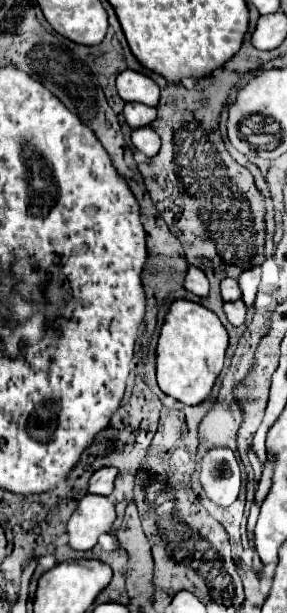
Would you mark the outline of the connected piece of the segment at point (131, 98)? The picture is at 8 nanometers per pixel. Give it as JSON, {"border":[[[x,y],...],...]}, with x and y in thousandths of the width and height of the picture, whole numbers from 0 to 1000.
{"border":[[[456,113],[415,119],[408,148],[436,168],[498,168],[519,175],[547,175],[561,162],[554,139],[526,126]]]}

